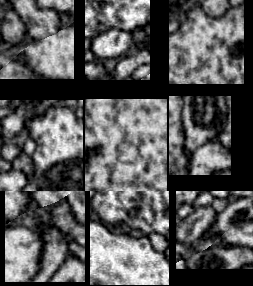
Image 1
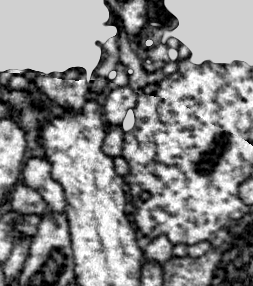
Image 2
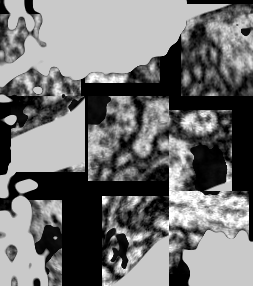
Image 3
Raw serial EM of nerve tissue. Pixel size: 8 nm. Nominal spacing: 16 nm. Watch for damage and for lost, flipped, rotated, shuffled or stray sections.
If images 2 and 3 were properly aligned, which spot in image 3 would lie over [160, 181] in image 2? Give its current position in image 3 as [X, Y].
[62, 83]

